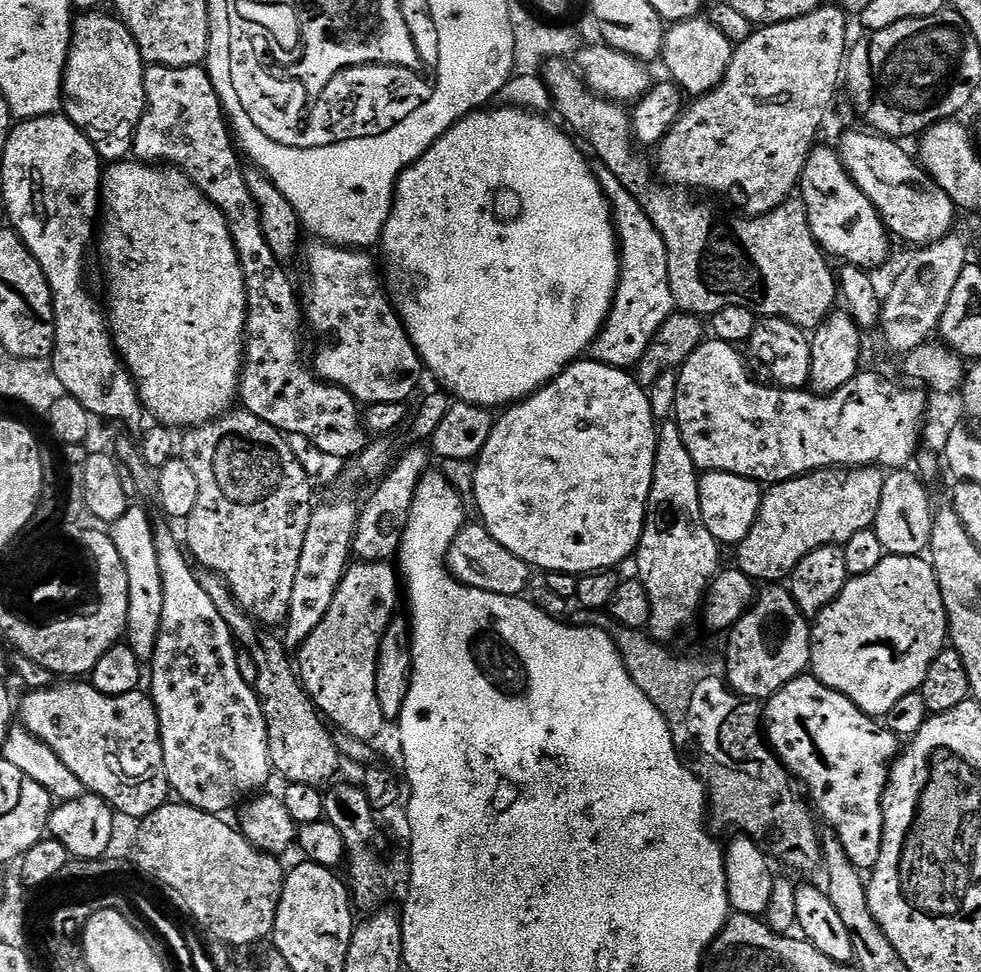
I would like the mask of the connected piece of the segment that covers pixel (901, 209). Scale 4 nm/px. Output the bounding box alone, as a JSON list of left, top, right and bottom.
[838,130,958,244]

